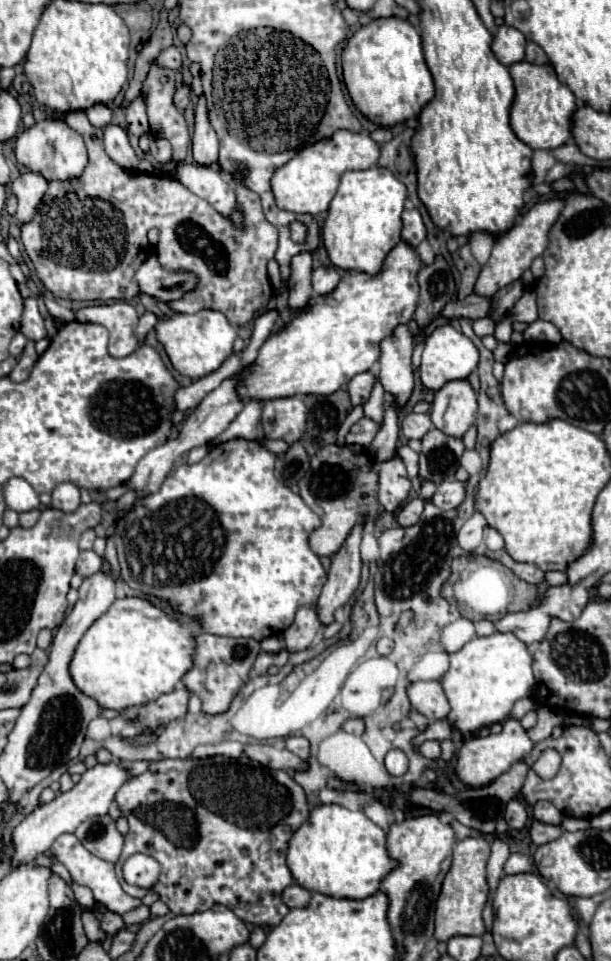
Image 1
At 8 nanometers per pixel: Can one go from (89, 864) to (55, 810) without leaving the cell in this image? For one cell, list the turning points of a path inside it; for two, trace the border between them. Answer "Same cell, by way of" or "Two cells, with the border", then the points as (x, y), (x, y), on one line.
Two cells, with the border (50, 853), (54, 841), (60, 835), (63, 835), (64, 833), (74, 833)

